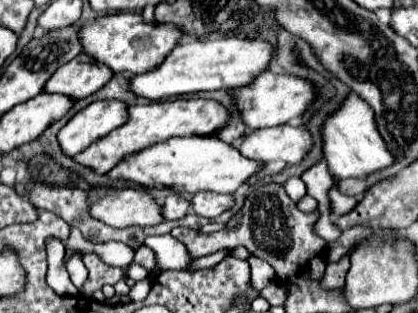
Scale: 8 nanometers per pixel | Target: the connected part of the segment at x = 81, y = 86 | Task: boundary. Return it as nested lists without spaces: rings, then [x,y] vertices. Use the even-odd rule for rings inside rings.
[[[80,53],[78,59],[68,61],[50,77],[44,91],[70,95],[72,99],[84,99],[102,89],[112,75],[114,71],[110,71],[110,67],[98,63],[86,53]]]

